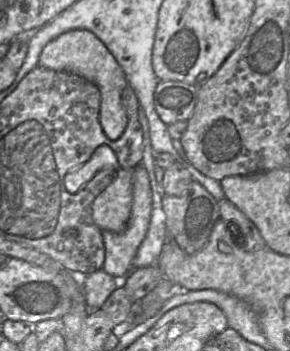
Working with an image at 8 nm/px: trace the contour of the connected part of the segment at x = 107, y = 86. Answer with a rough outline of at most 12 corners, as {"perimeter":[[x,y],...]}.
{"perimeter":[[76,29],[45,45],[38,66],[70,72],[101,95],[110,140],[127,115],[121,66],[92,32]]}

